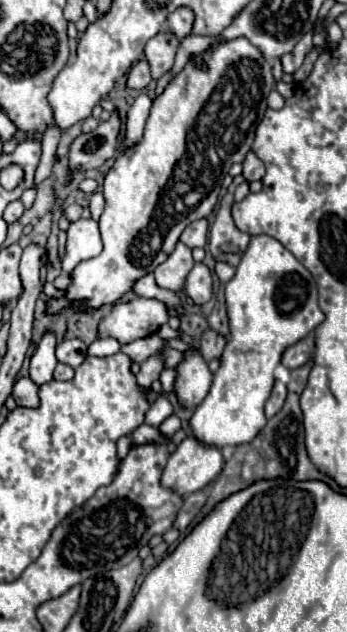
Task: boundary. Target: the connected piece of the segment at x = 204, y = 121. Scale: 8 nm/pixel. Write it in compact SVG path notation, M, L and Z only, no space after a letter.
M233 39L233 41L227 41L227 43L219 45L219 47L207 49L207 51L203 53L203 59L205 59L209 71L201 71L201 69L197 69L197 67L193 67L193 65L187 65L187 67L165 87L163 95L159 95L159 97L153 101L153 107L151 107L151 113L149 113L149 117L147 117L145 135L143 135L141 143L139 143L137 147L133 147L133 149L121 153L121 155L115 159L113 167L109 169L107 177L105 177L105 211L103 211L103 215L101 215L101 219L99 219L99 229L101 229L101 237L103 237L103 251L101 251L97 257L93 257L93 259L81 261L81 263L73 269L73 273L71 273L73 283L71 283L71 287L67 289L67 295L65 295L63 299L47 299L49 311L55 313L55 311L61 311L63 307L71 307L71 301L73 301L73 299L85 299L89 309L91 309L91 307L101 307L101 305L105 305L105 303L115 303L121 295L129 293L131 287L133 287L133 283L135 283L139 277L143 277L143 275L147 275L147 273L153 273L155 267L157 267L159 263L163 263L163 261L167 259L167 255L171 255L171 251L175 249L175 245L177 245L177 241L179 241L181 231L183 231L189 223L193 223L193 221L197 221L197 219L205 219L205 217L211 215L211 211L213 211L213 207L215 207L215 203L217 203L217 197L219 197L219 189L221 189L223 175L227 175L227 171L231 169L233 163L243 163L245 155L247 155L249 149L251 149L259 115L267 109L267 95L269 95L269 91L271 91L273 85L275 85L275 79L273 79L273 73L271 73L271 65L263 59L261 51L259 51L255 45L247 43L247 39Z

